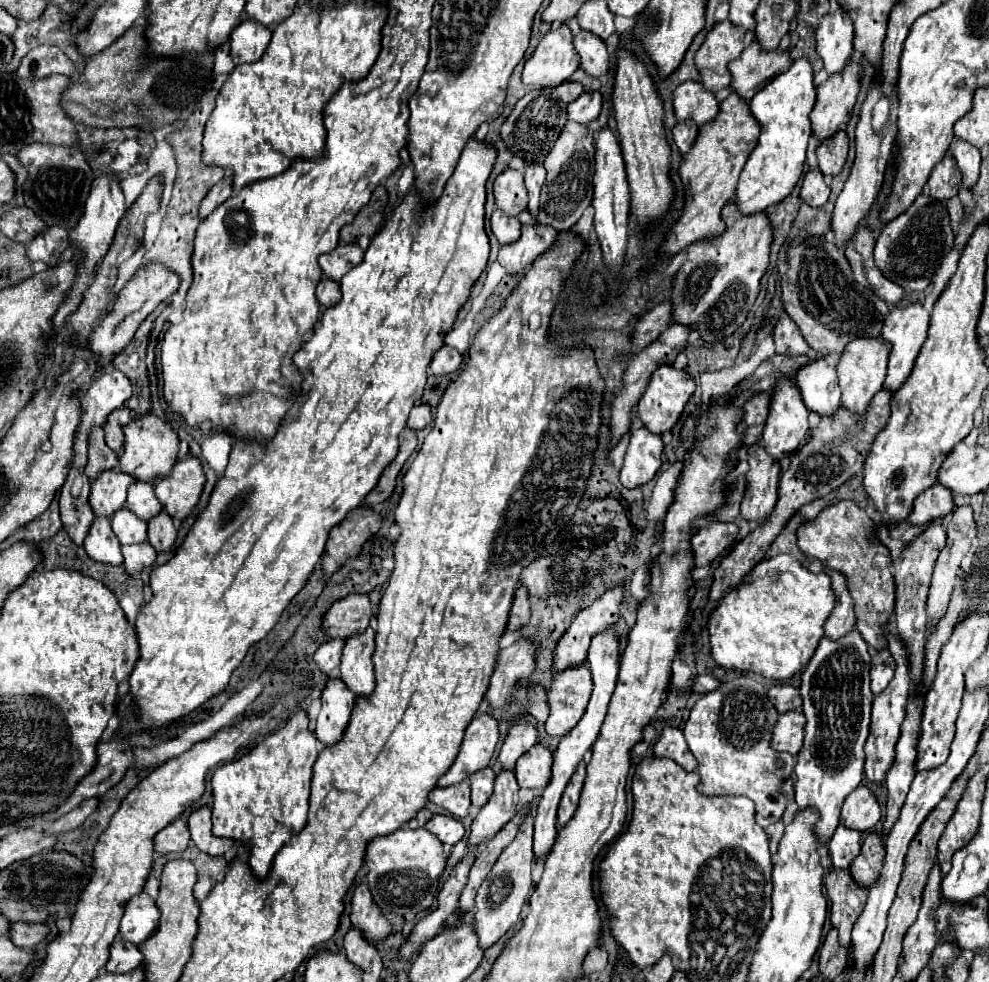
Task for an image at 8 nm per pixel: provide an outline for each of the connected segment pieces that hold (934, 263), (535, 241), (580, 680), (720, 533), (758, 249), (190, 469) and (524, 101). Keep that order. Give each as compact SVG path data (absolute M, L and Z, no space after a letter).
M921 193L905 213L883 227L875 245L875 263L881 273L895 285L917 289L921 283L925 289L929 283L933 283L933 275L939 271L943 257L953 249L953 245L955 233L951 229L947 203L935 201L927 193Z
M523 225L521 239L511 245L503 245L499 249L497 261L507 269L507 273L511 275L521 273L527 267L531 267L531 263L551 247L555 237L557 237L557 231L553 227Z
M587 665L569 667L569 671L555 675L547 693L551 707L551 715L545 723L547 735L565 737L585 715L591 691L593 679Z
M709 521L707 525L703 525L691 539L697 567L705 567L719 559L733 545L735 531L737 531L735 523Z
M731 201L723 207L721 215L725 231L713 239L691 243L687 249L689 259L679 269L671 293L673 319L697 329L709 343L717 343L731 335L745 321L759 295L761 277L767 271L773 243L773 229L767 213L743 215L735 201Z
M187 455L179 459L167 479L155 483L155 495L163 509L177 521L183 521L199 503L205 485L201 461Z
M565 81L557 87L531 89L525 97L521 97L517 101L513 113L505 119L505 123L501 127L501 139L505 141L507 149L513 155L519 155L525 163L533 163L533 165L527 165L527 171L525 171L525 185L529 191L531 217L535 217L539 213L539 193L545 185L545 175L547 175L547 171L541 163L545 161L545 157L551 151L551 147L555 145L563 125L567 123L567 105L571 101L575 101L581 93L583 93L583 85L575 83L575 81Z

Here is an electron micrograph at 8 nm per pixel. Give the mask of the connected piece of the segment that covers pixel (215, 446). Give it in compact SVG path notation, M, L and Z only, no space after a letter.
M211 435L201 441L203 457L209 463L209 467L217 473L217 477L223 477L223 471L229 463L231 447L233 447L233 441L229 435Z

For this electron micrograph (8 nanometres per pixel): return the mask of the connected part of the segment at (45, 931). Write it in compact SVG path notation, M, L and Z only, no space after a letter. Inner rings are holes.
M17 921L11 927L11 941L23 949L35 949L47 937L49 937L49 927L45 923Z

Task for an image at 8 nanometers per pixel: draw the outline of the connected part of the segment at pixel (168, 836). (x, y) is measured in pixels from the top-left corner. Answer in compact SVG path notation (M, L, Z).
M175 819L169 823L163 831L155 835L155 853L167 855L167 853L179 853L185 851L189 845L189 829L183 819Z

